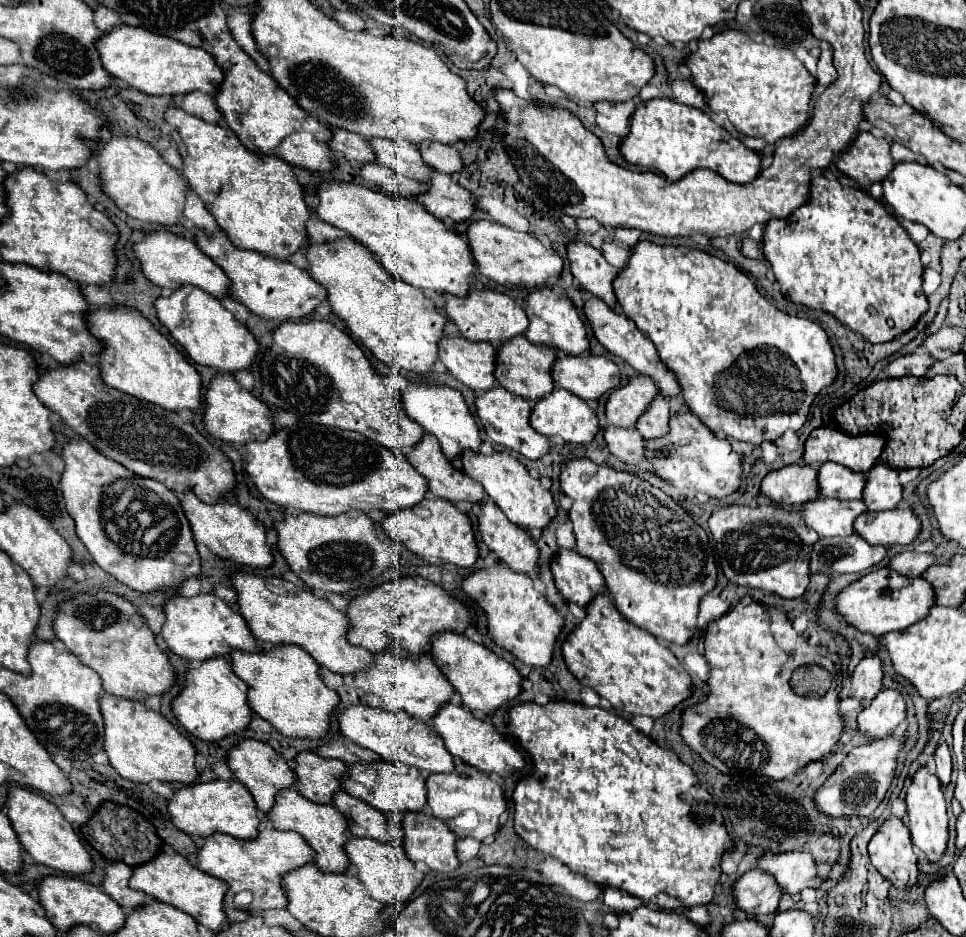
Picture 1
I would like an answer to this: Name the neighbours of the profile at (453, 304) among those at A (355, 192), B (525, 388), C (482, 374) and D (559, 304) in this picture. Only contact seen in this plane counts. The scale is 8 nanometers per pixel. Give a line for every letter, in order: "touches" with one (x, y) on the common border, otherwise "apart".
A: touches (455, 294)
B: touches (510, 338)
C: touches (479, 341)
D: touches (527, 319)

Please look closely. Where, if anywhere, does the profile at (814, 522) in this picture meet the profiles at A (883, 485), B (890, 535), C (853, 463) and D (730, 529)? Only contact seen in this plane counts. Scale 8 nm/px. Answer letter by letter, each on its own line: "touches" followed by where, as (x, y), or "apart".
A: touches (864, 503)
B: touches (855, 519)
C: apart
D: touches (806, 524)

